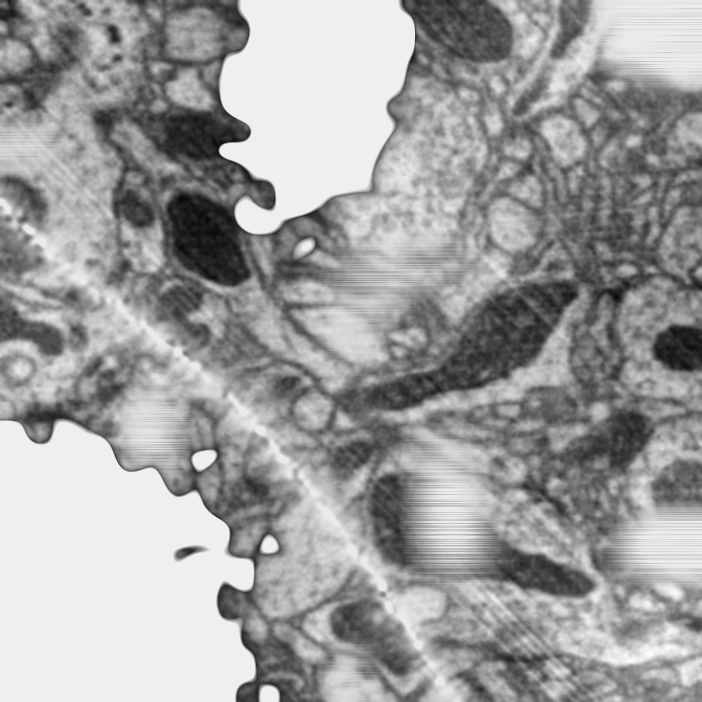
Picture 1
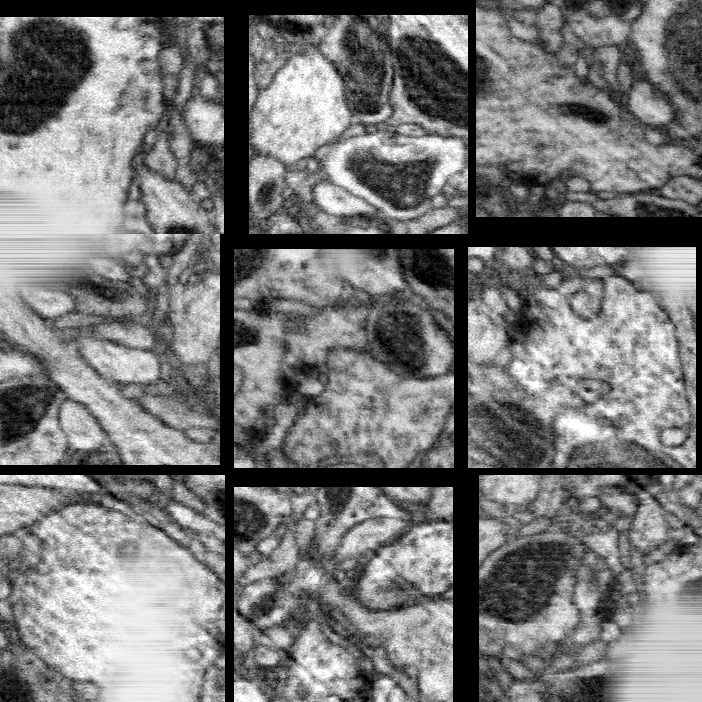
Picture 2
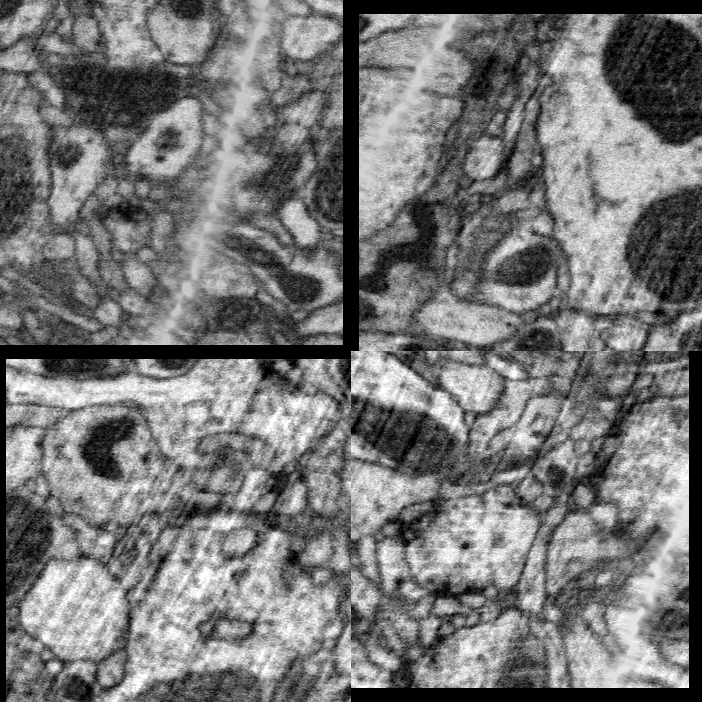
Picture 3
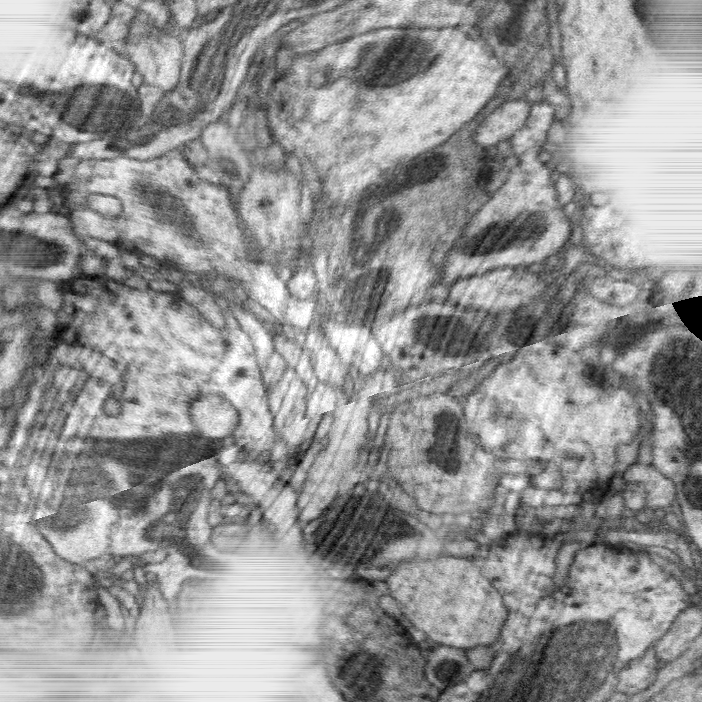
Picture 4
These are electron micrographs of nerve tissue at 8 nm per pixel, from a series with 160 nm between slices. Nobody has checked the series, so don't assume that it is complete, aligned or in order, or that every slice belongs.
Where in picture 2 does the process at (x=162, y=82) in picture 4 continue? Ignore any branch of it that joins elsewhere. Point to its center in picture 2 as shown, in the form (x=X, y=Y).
(x=371, y=534)

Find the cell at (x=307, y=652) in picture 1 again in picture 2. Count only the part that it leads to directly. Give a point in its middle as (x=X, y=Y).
(x=333, y=198)

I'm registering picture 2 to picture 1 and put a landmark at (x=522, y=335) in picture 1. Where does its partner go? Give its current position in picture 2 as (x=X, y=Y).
(x=533, y=581)

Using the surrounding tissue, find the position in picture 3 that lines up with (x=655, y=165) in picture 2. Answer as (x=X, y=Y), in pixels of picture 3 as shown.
(x=43, y=290)

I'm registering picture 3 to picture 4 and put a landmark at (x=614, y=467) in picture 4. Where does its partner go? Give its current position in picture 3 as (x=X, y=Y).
(x=294, y=456)

